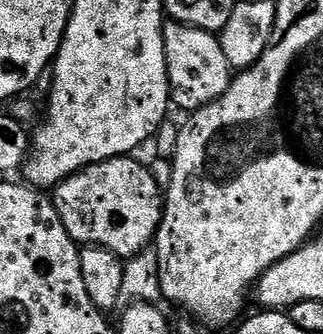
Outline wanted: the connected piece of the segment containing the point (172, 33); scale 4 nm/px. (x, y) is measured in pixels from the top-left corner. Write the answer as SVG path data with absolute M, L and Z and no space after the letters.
M168 19L164 23L164 46L168 68L168 96L175 108L177 105L180 109L188 109L187 111L201 109L217 101L228 90L234 73L228 68L228 60L222 52L222 43L217 34Z

